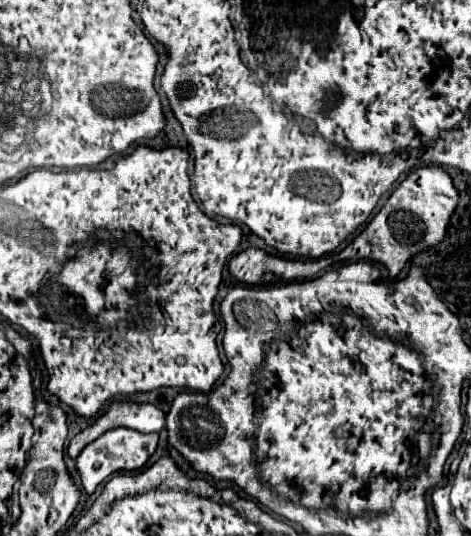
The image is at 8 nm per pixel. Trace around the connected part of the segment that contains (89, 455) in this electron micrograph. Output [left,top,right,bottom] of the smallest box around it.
[76,429,158,495]

